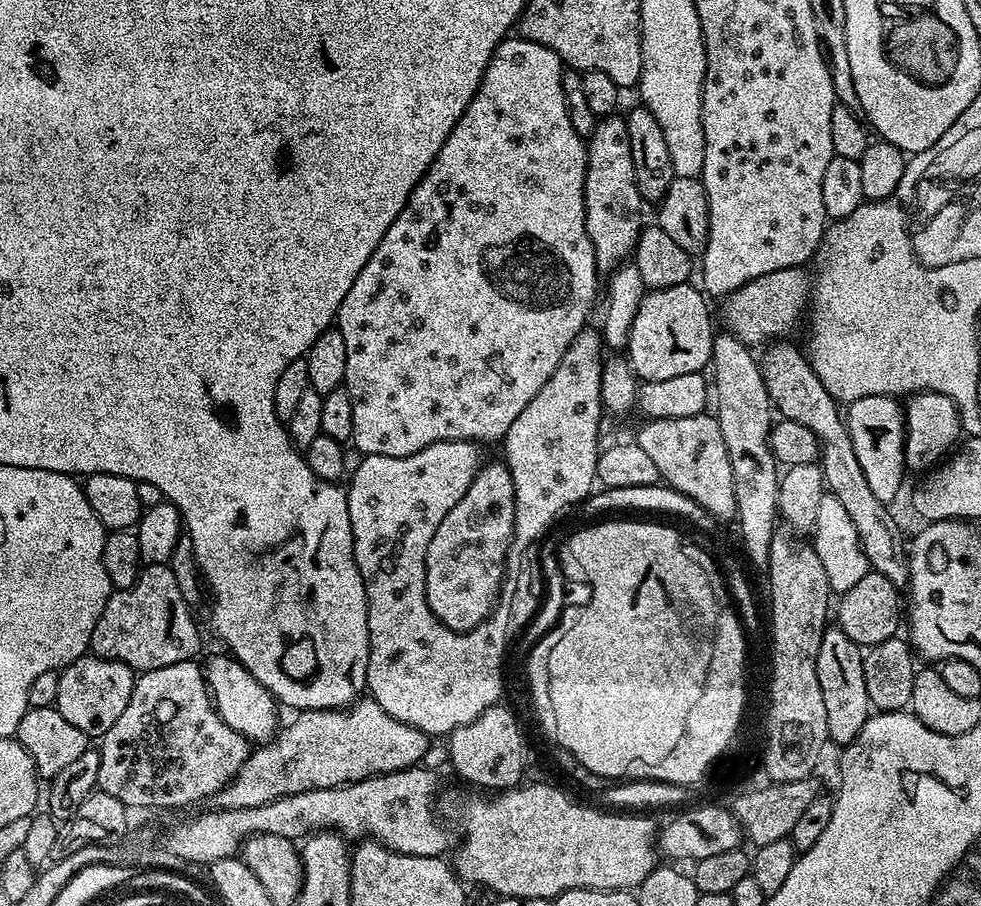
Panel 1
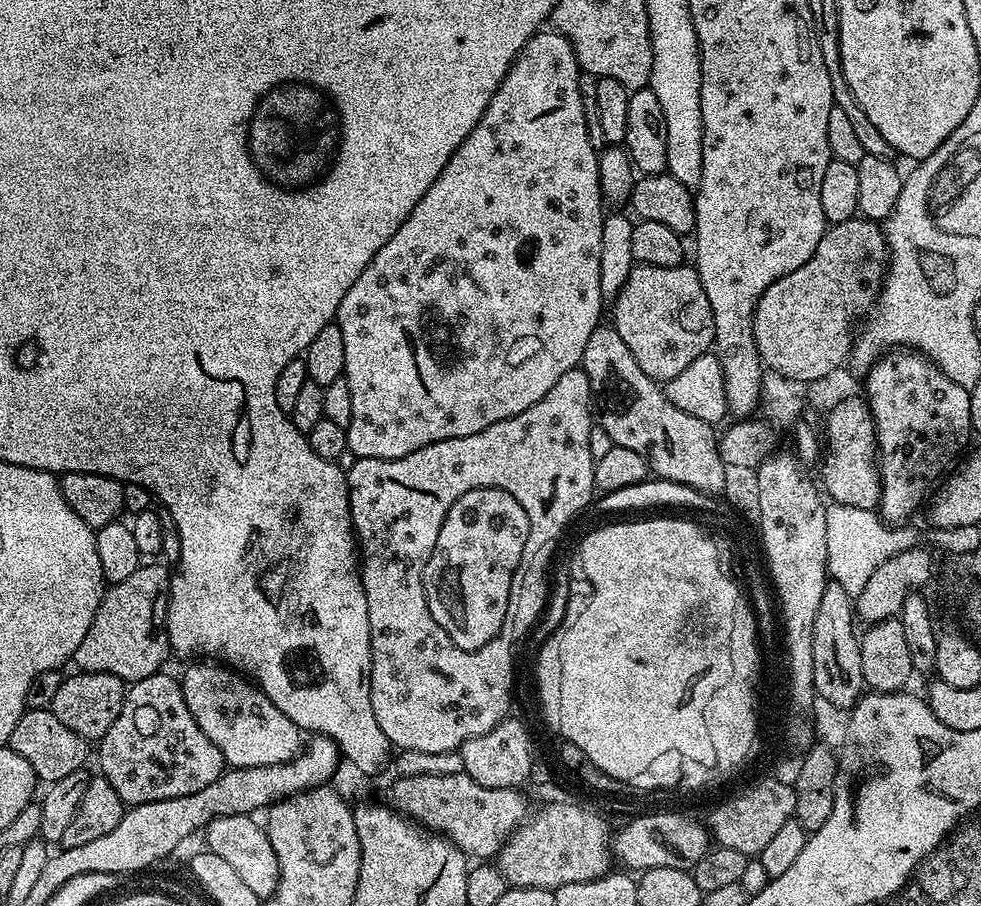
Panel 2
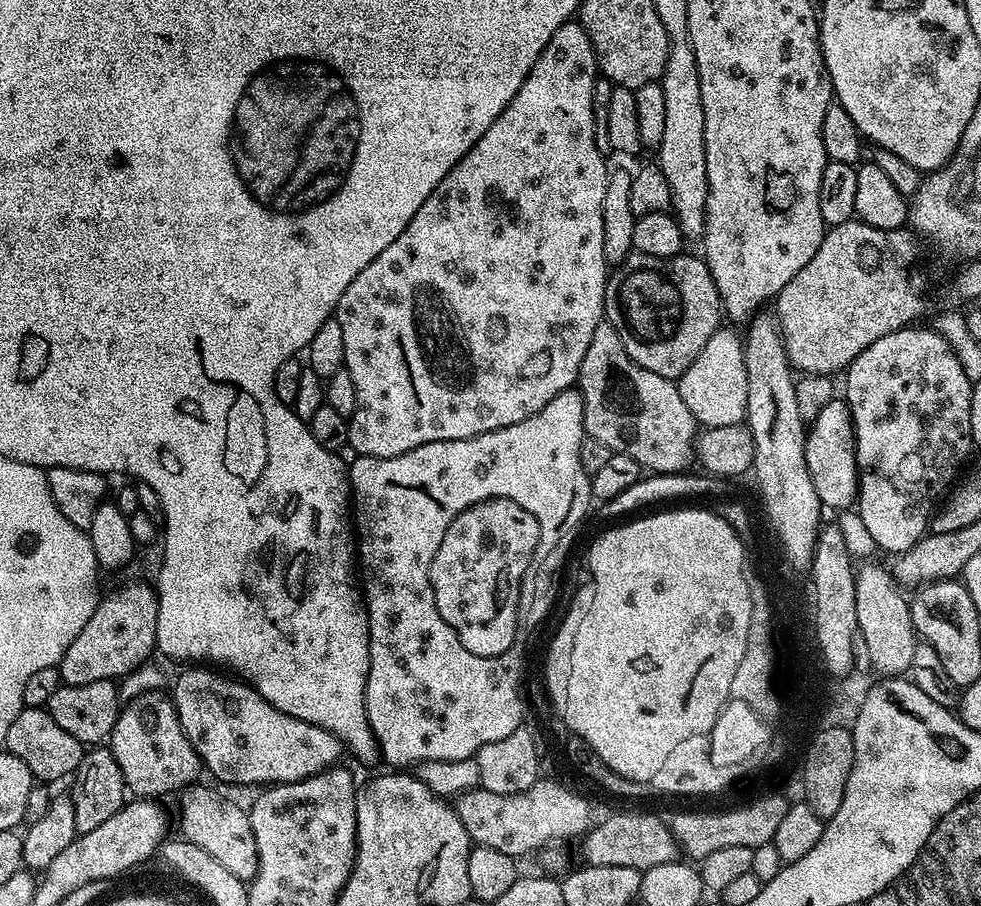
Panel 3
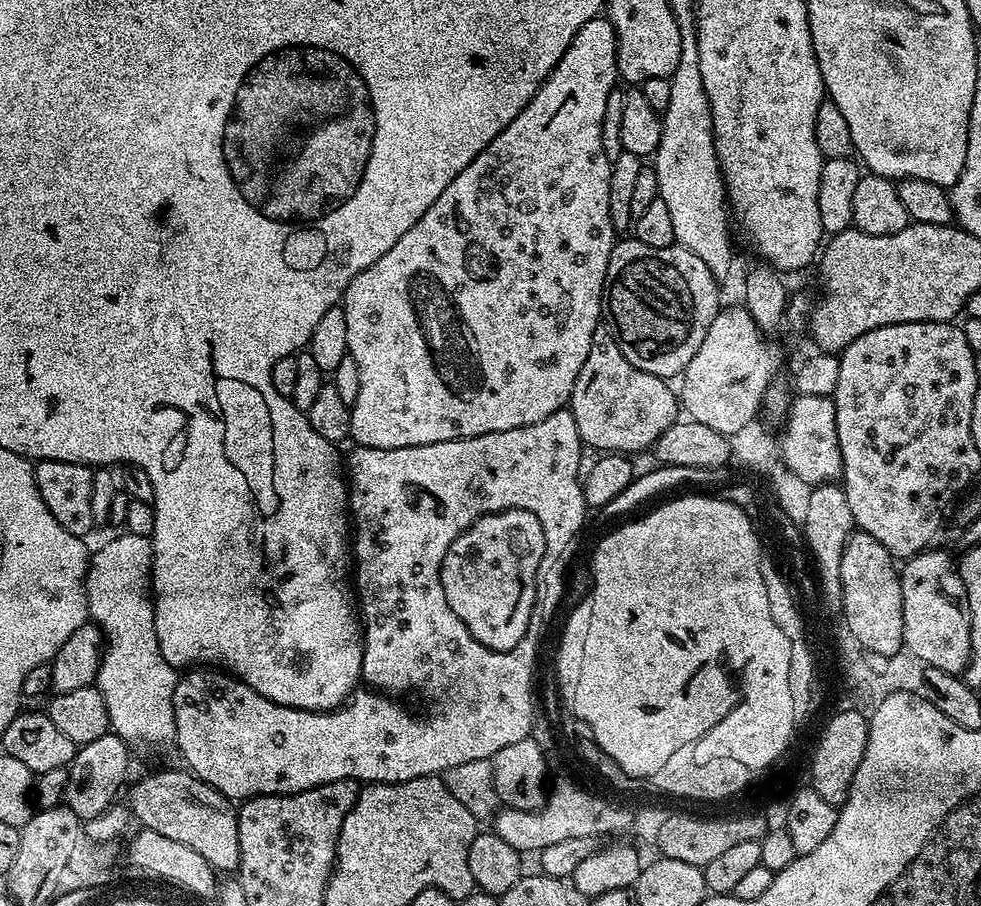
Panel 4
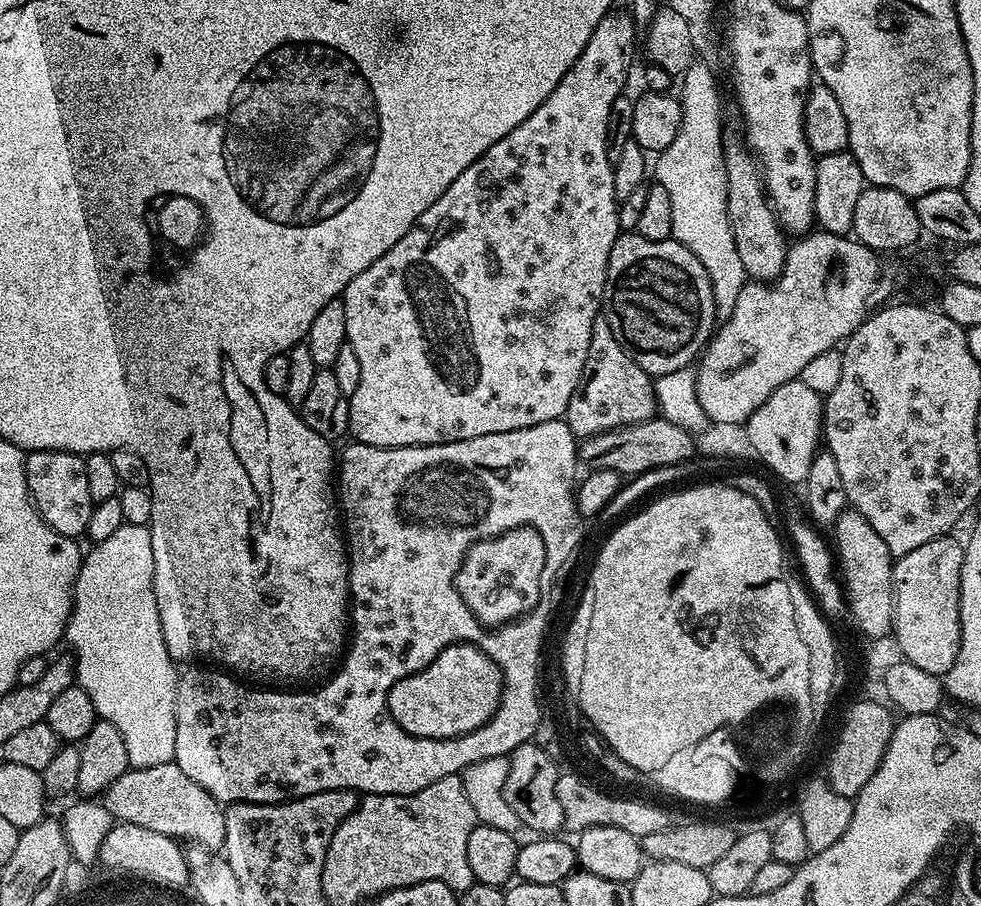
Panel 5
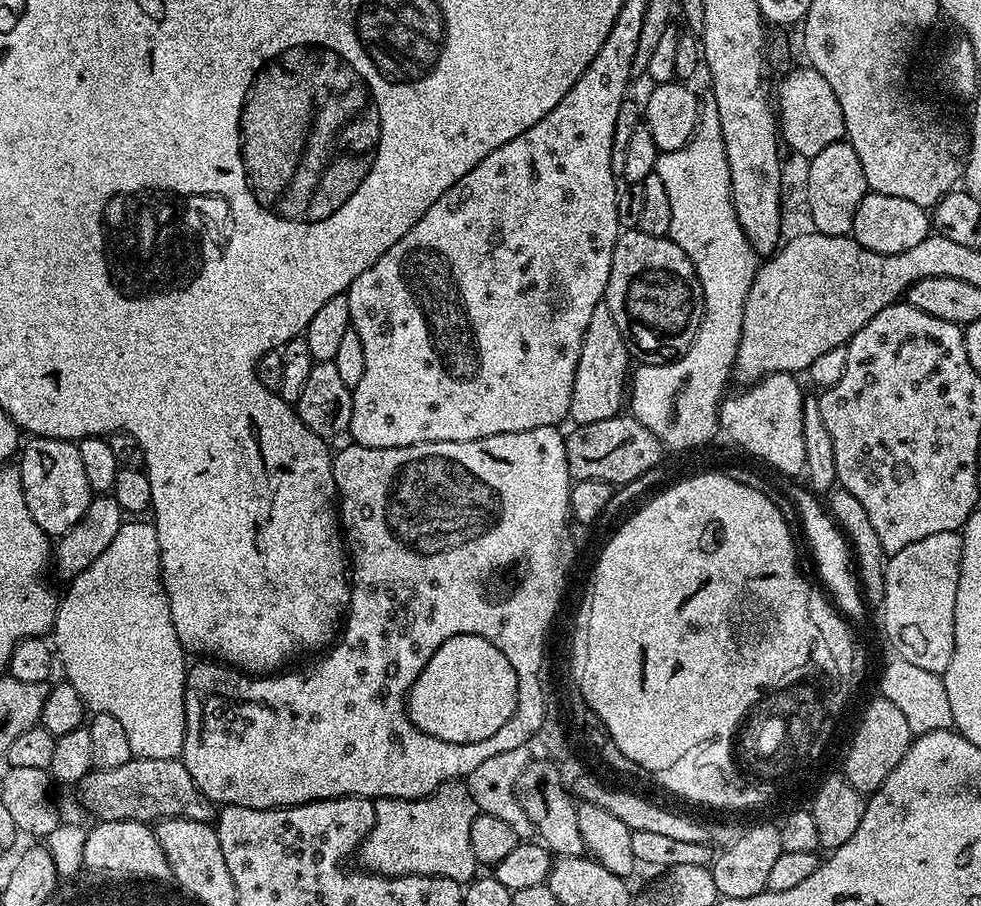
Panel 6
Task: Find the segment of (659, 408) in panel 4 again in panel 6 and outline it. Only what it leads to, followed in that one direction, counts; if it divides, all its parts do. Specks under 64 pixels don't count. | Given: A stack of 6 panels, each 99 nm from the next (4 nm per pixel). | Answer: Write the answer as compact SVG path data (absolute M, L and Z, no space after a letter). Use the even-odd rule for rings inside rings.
M608 305L594 306L594 315L586 325L586 338L582 338L582 354L578 354L578 366L574 370L574 390L570 394L570 410L567 419L573 425L602 422L602 418L621 415L626 404L626 389L630 384L630 357L628 347L614 326L614 314Z

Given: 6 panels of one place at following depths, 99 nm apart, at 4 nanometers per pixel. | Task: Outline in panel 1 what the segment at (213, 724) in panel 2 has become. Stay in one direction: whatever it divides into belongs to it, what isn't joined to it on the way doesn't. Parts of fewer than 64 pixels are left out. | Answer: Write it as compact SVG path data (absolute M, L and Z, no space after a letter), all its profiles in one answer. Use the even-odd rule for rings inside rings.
M224 654L228 656L212 656L208 661L203 661L204 680L208 683L208 694L212 697L212 704L216 707L217 714L222 718L222 722L226 722L226 726L230 726L230 730L238 730L238 734L242 734L250 742L267 742L276 735L278 731L278 723L276 724L276 708L278 702L267 690L260 684L260 676L255 671L249 670L245 665L241 664L239 659L232 654Z

